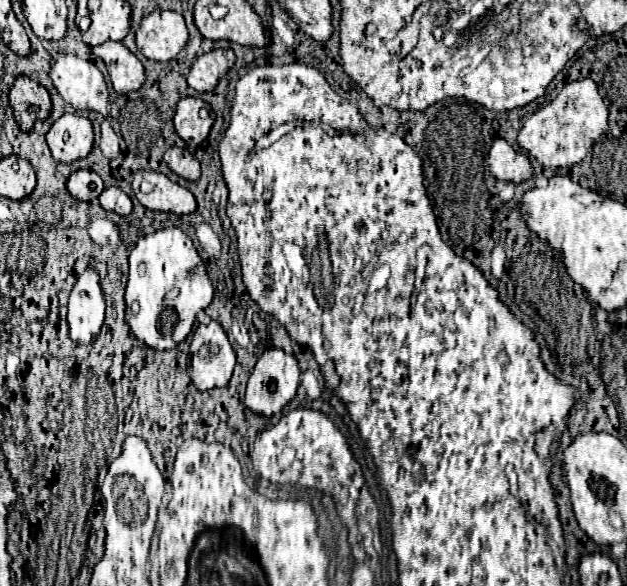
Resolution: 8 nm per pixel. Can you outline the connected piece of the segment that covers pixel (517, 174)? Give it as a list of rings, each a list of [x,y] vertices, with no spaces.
[[[495,139],[489,157],[487,157],[489,171],[499,181],[523,183],[533,177],[533,167],[527,155],[517,153],[505,139]]]

